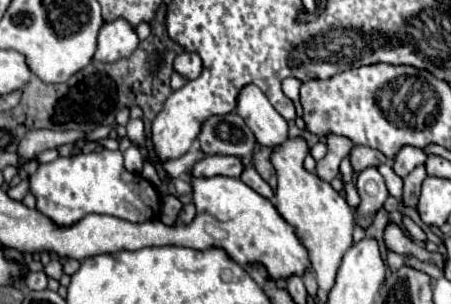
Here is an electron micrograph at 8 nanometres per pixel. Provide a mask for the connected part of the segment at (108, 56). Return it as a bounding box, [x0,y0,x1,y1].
[93,19,139,63]

